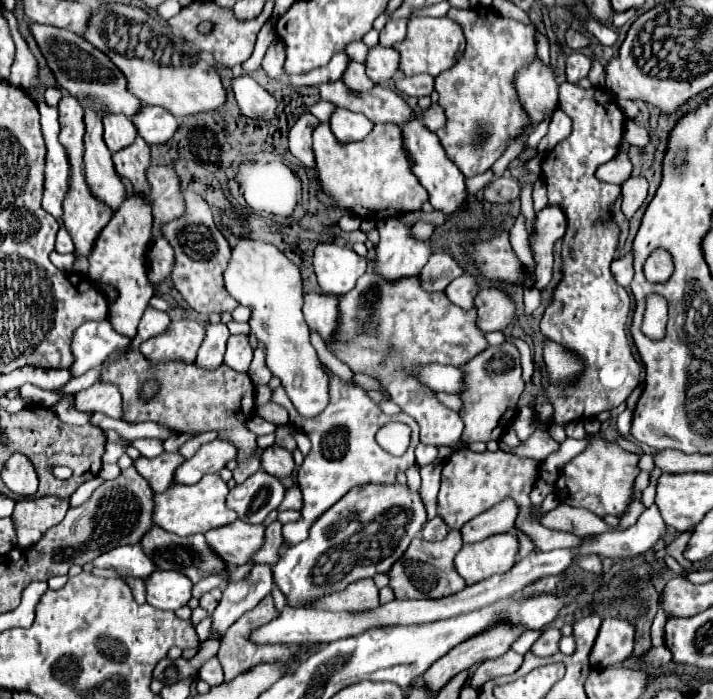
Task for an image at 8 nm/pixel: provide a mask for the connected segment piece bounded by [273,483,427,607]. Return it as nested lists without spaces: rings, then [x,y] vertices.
[[[401,483],[357,485],[313,523],[303,543],[281,555],[273,567],[275,585],[285,593],[291,607],[341,591],[347,583],[387,571],[425,523],[427,509],[419,491],[411,491]]]

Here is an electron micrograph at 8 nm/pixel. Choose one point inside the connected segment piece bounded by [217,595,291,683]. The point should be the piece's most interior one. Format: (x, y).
(238, 654)

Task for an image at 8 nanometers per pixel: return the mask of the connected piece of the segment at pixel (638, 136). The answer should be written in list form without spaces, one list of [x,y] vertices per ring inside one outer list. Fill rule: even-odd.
[[[631,119],[625,121],[623,139],[625,139],[627,143],[635,145],[635,147],[645,147],[645,145],[649,145],[649,133],[647,133],[643,127],[639,127],[635,121],[631,121]]]

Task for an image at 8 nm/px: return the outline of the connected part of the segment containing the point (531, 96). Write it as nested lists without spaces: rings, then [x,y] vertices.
[[[539,59],[537,63],[531,63],[531,67],[525,67],[519,71],[519,77],[515,81],[519,101],[523,103],[523,109],[529,113],[533,127],[547,115],[553,113],[557,107],[557,83],[553,79],[553,69],[545,67]]]

